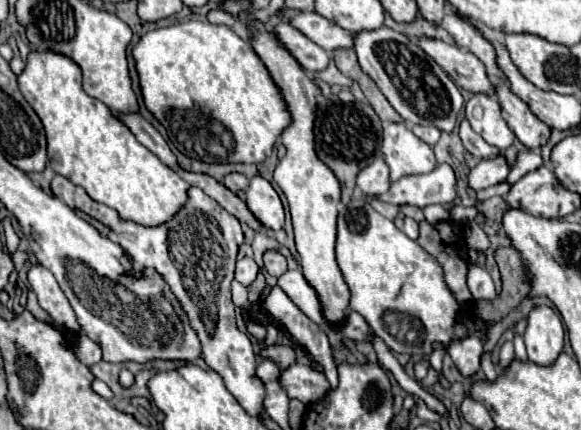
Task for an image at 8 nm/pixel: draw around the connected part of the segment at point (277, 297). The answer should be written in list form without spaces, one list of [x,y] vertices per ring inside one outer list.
[[[278,285],[270,289],[260,307],[266,315],[270,315],[274,323],[286,329],[298,345],[308,351],[312,363],[324,369],[324,375],[334,389],[334,385],[338,385],[338,373],[334,363],[334,349],[328,341],[328,335],[298,309]]]

